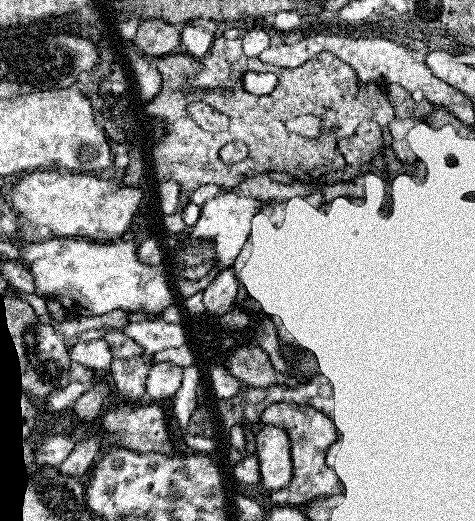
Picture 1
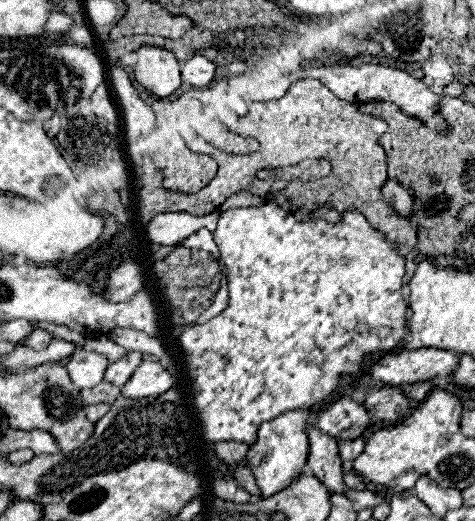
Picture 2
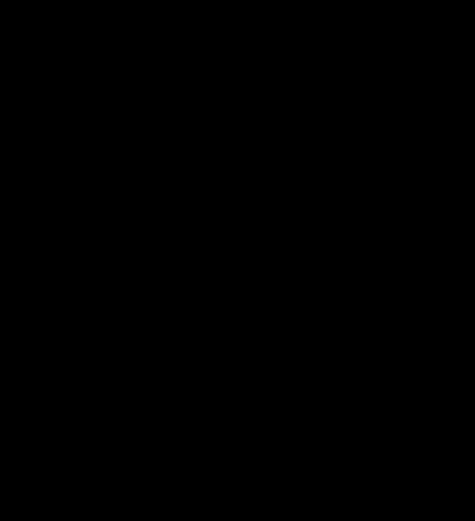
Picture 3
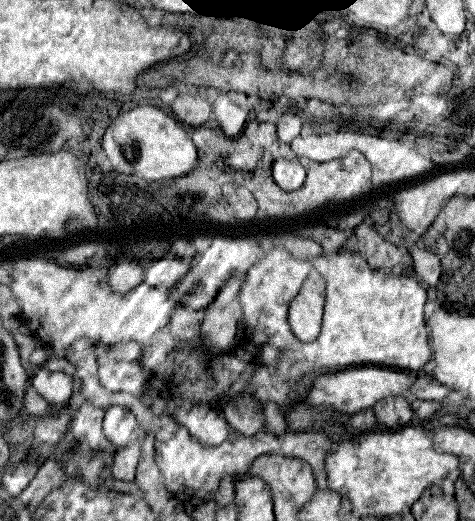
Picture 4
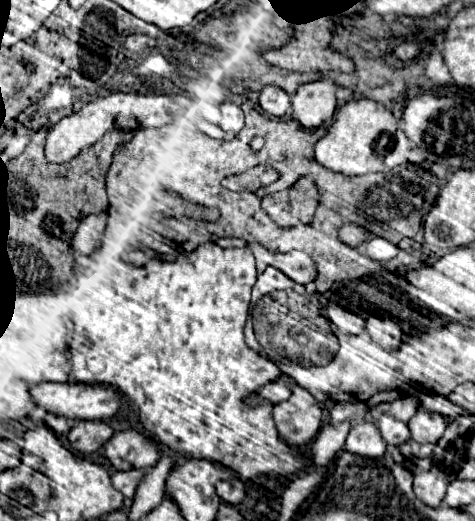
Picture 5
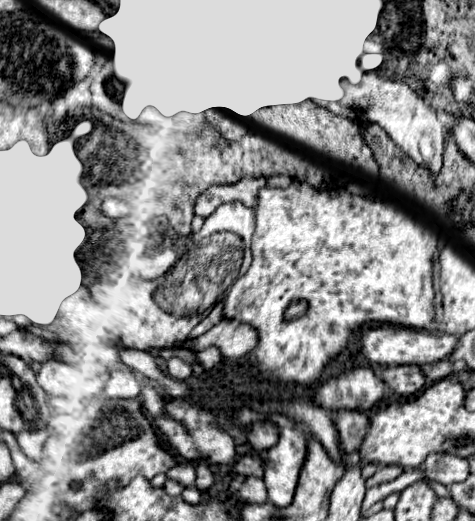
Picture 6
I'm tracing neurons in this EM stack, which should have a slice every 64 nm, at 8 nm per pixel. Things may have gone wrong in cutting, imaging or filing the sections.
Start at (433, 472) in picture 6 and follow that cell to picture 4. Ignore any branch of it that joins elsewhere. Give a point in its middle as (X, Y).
(433, 511)

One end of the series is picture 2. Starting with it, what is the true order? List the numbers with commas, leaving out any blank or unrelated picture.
2, 5, 6, 1, 4

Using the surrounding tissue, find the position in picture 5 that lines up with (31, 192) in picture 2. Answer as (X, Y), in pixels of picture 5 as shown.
(468, 241)

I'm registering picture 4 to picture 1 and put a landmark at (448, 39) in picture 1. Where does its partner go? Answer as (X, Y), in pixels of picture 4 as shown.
(471, 148)

